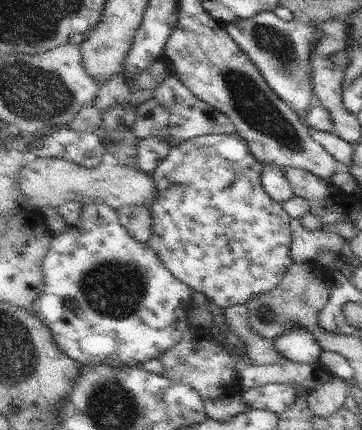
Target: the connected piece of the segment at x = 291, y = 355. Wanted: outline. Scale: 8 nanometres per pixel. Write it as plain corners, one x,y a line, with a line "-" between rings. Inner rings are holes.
305,325
282,332
275,339
275,346
284,357
305,364
320,362
325,352
319,337

